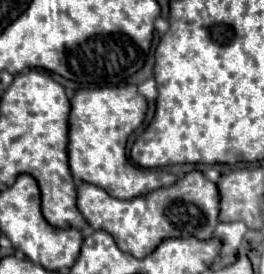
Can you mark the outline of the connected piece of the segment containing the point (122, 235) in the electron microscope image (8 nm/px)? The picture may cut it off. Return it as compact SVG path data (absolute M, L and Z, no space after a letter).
M197 170L169 188L159 188L133 200L117 200L93 184L81 184L77 188L77 208L93 230L109 232L123 252L145 258L167 238L213 238L213 230L219 224L219 190Z

